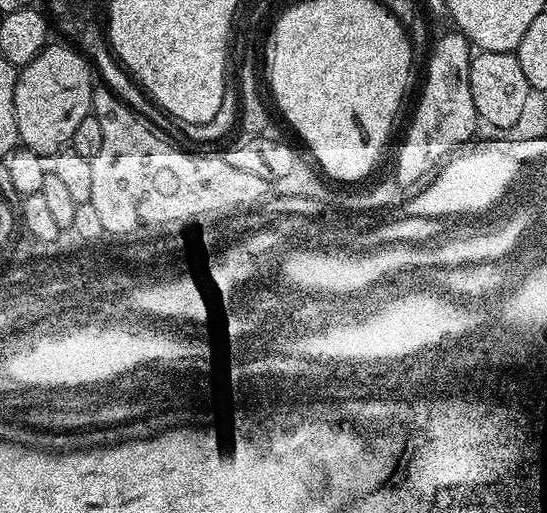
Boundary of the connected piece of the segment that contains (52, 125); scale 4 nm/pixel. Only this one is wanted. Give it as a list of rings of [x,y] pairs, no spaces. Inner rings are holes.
[[[49,43],[30,63],[23,65],[14,86],[14,118],[19,143],[44,158],[67,149],[74,130],[92,111],[93,65],[75,47],[59,43]]]

